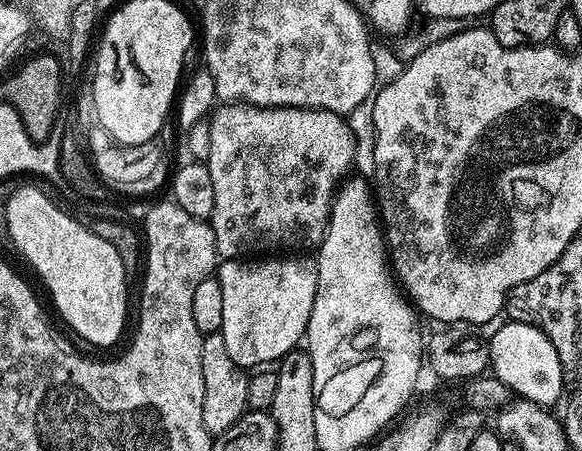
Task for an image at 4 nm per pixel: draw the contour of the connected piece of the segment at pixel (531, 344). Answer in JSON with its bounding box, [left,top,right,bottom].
[488,321,565,407]

